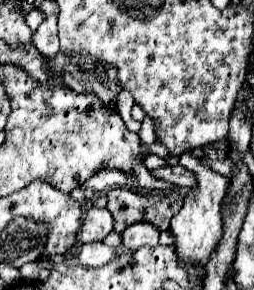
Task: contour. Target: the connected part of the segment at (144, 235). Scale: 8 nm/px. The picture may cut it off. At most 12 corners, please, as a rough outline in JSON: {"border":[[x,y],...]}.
{"border":[[136,223],[122,233],[126,251],[142,245],[156,247],[160,231],[150,223]]}

